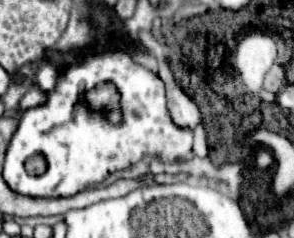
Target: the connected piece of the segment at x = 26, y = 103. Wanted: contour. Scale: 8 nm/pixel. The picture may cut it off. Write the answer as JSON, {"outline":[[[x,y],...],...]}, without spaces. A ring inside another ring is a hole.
{"outline":[[[29,87],[29,91],[19,101],[19,111],[25,111],[25,109],[41,105],[41,103],[45,103],[45,93],[39,91],[37,87]]]}

